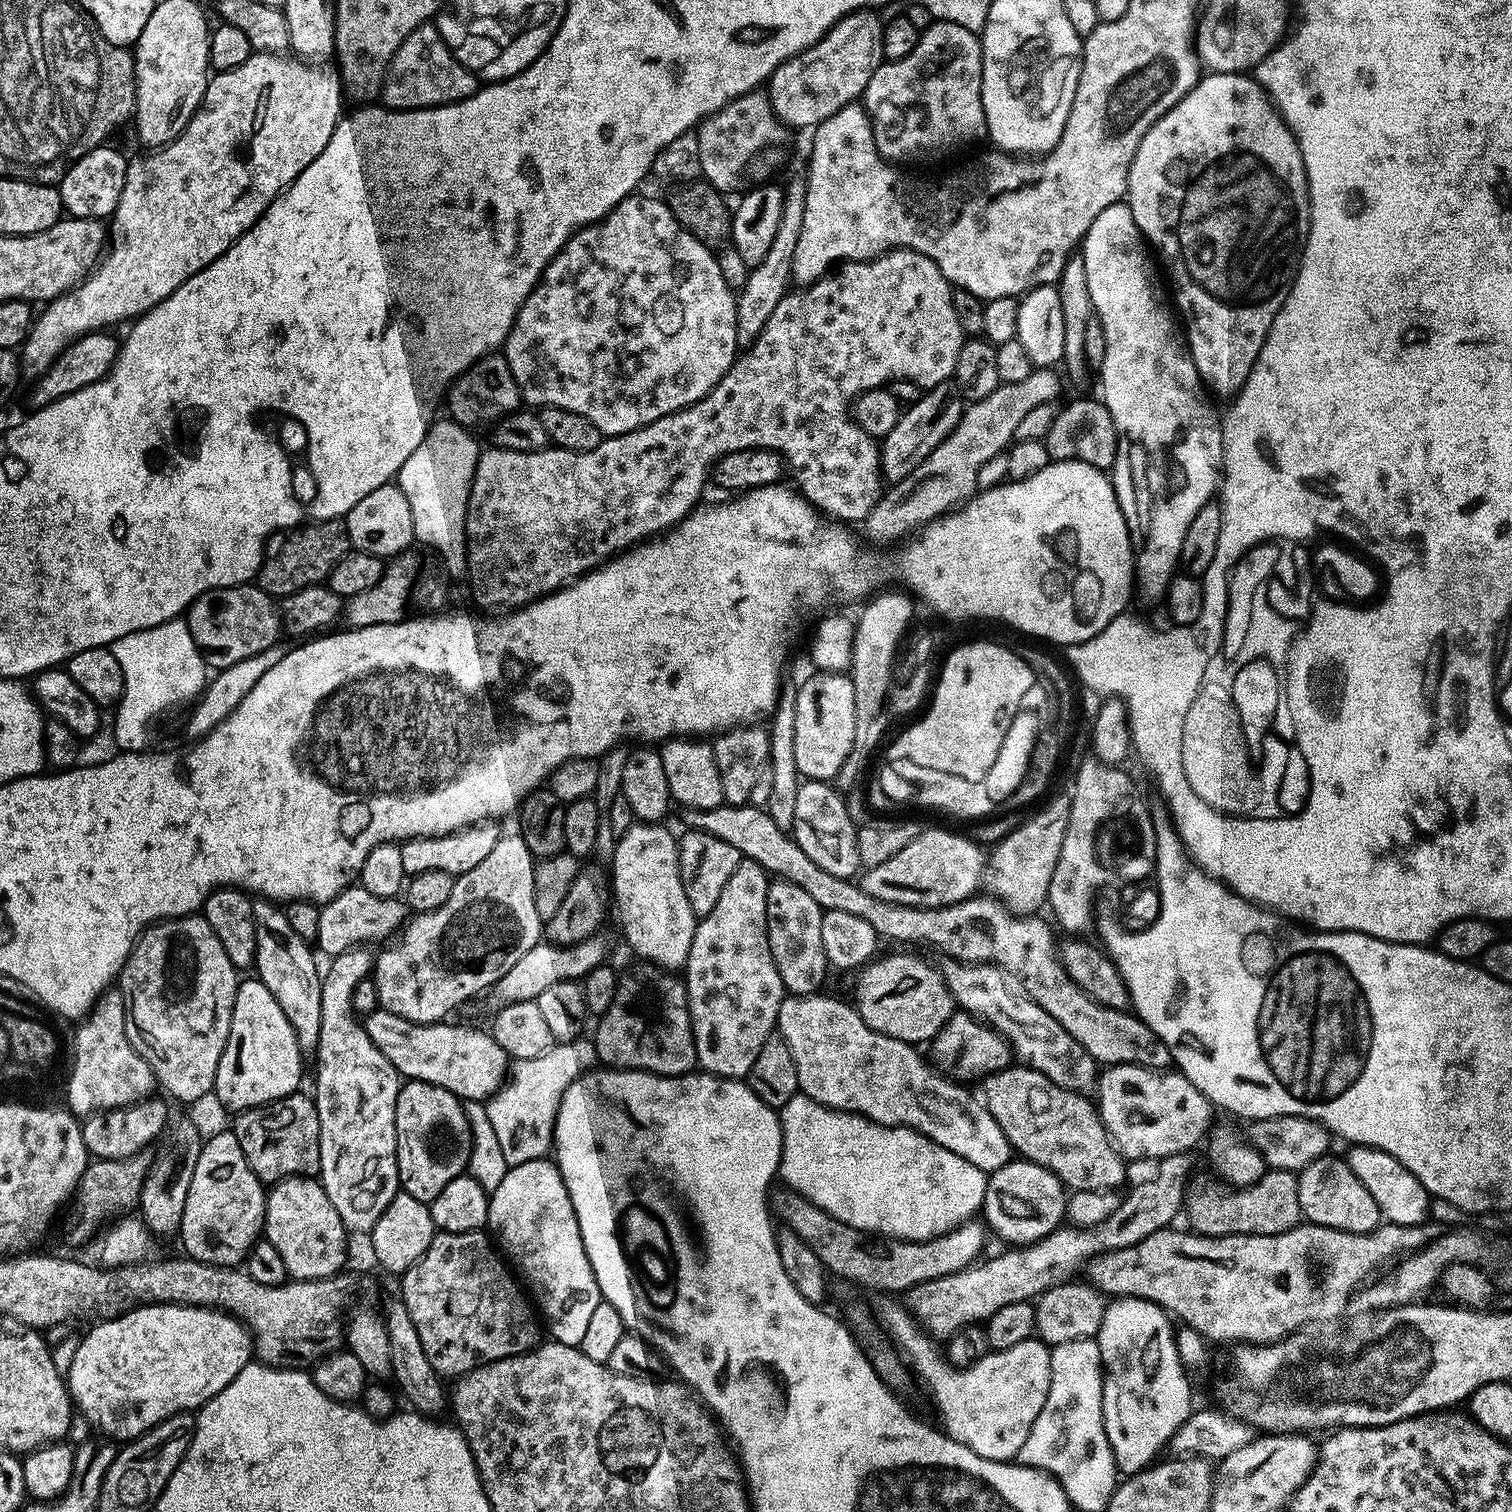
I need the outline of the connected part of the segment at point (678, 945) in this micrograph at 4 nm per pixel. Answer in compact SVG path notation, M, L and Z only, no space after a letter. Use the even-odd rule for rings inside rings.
M633 822L630 830L618 837L610 861L610 892L616 895L624 936L640 955L637 957L658 968L680 970L688 963L698 917L690 906L690 898L686 898L686 890L682 890L677 837L664 827L663 823Z

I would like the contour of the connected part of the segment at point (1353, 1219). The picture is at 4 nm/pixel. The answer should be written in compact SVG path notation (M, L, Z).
M1329 1154L1310 1162L1298 1174L1298 1202L1303 1219L1310 1224L1321 1224L1343 1232L1373 1232L1380 1227L1382 1217L1378 1202L1370 1198L1370 1190L1354 1178L1347 1159L1340 1160L1335 1154Z

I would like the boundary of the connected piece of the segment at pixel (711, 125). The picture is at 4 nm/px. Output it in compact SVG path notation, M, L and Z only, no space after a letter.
M757 90L747 92L732 100L725 108L710 113L705 120L700 121L695 133L701 177L711 188L717 188L721 194L728 194L757 156L764 154L768 148L783 145L786 129L772 112L767 95Z

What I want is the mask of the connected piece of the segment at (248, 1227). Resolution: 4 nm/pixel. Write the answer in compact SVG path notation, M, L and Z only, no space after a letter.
M232 1130L205 1139L194 1165L193 1178L190 1180L189 1193L186 1196L185 1209L182 1210L178 1229L178 1237L180 1236L185 1250L188 1251L185 1253L193 1260L201 1260L204 1264L223 1268L243 1265L244 1257L262 1236L265 1195L265 1185L247 1164L242 1147Z

